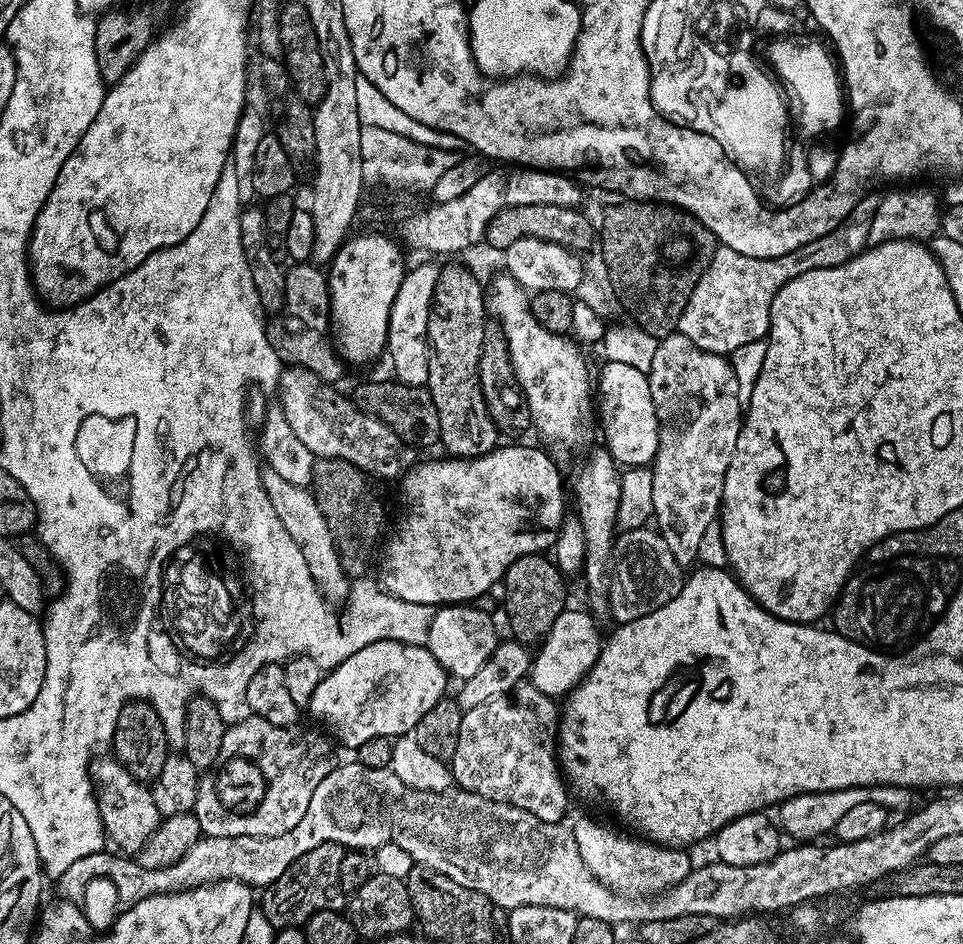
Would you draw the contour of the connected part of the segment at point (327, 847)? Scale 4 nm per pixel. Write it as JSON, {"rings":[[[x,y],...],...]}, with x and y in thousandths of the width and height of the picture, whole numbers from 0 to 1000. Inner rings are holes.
{"rings":[[[339,892],[334,896],[326,896],[314,909],[309,909],[285,935],[273,942],[274,958],[272,964],[282,982],[309,983],[315,981],[330,964],[354,965],[359,958],[359,948],[352,936],[352,923],[358,905],[356,894]]]}

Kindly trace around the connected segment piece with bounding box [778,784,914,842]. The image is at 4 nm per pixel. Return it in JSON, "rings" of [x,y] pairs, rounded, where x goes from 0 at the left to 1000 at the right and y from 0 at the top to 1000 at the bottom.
{"rings":[[[917,831],[911,835],[880,835],[865,839],[838,839],[837,841],[821,843],[819,847],[815,847],[813,852],[809,853],[810,869],[808,864],[808,873],[817,885],[819,881],[823,886],[823,891],[843,892],[848,889],[846,886],[856,886],[859,881],[861,885],[870,875],[871,869],[885,855],[891,854],[894,850],[908,850],[912,854],[916,854],[923,862],[930,862],[930,860],[939,862],[948,855],[948,853],[946,854],[947,843],[949,843],[948,836],[930,835],[926,831]]]}

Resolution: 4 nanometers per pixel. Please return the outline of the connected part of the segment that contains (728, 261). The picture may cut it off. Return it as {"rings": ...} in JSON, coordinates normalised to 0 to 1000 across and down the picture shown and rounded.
{"rings":[[[894,207],[887,222],[883,222],[881,230],[862,248],[854,248],[854,252],[845,252],[845,256],[808,273],[779,273],[766,269],[766,265],[744,262],[737,282],[733,282],[729,294],[725,294],[725,303],[721,303],[712,328],[708,328],[705,352],[729,371],[747,377],[759,375],[766,367],[775,367],[775,362],[794,359],[804,311],[808,311],[820,294],[837,290],[837,286],[874,282],[874,278],[883,278],[883,273],[902,262],[903,238],[908,236],[913,213],[913,207]]]}

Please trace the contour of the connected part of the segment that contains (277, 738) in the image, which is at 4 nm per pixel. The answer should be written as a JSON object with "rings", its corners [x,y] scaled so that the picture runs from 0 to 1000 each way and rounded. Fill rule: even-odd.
{"rings":[[[261,756],[254,763],[234,770],[231,794],[226,794],[219,819],[220,826],[209,825],[201,857],[211,885],[226,888],[288,886],[297,883],[297,879],[305,879],[305,875],[314,871],[314,862],[318,862],[318,854],[322,854],[322,845],[326,845],[330,828],[345,818],[347,806],[346,785],[335,774],[323,775],[312,770],[285,769],[271,758]],[[245,801],[258,808],[250,811],[249,818],[245,818]],[[265,813],[274,825],[274,836],[267,852],[262,849],[266,839]]]}

